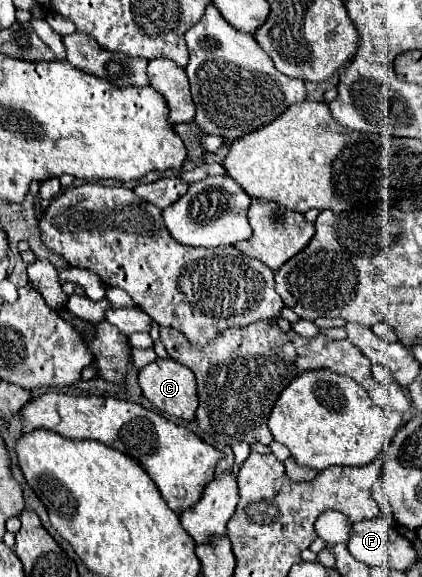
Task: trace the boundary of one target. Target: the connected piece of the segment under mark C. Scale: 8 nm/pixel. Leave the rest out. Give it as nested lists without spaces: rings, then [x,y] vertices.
[[[156,358],[152,364],[144,366],[138,376],[142,394],[162,412],[168,412],[182,420],[194,420],[196,408],[198,408],[198,396],[196,396],[196,378],[194,372],[180,362],[172,358]]]

